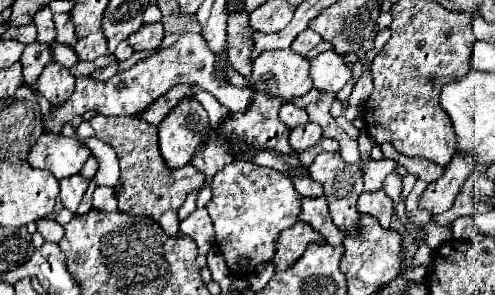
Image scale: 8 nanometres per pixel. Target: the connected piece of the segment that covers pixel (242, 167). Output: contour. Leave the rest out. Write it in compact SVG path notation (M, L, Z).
M234 159L222 171L218 171L210 187L212 201L206 205L206 209L214 223L216 247L236 277L248 277L258 265L272 261L280 231L298 221L300 193L280 171L260 167L244 159Z

